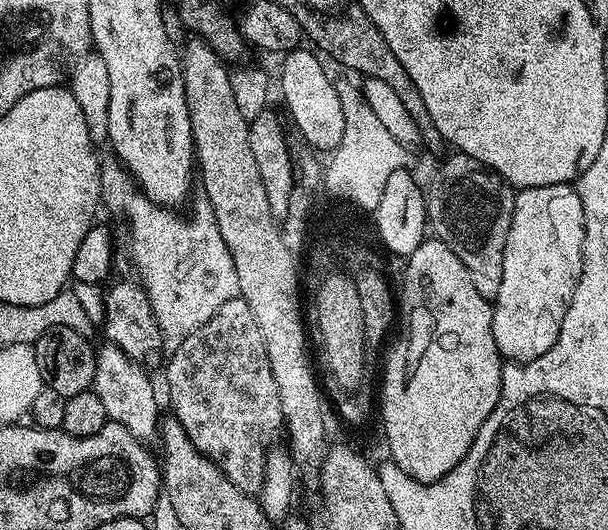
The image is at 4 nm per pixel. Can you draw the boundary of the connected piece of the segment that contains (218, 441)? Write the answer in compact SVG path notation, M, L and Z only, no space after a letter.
M241 298L225 302L225 306L221 306L221 310L217 310L217 314L213 314L213 318L209 318L209 322L205 322L205 326L193 330L193 334L189 334L184 340L181 340L170 356L171 361L167 364L167 392L171 395L171 408L175 411L172 412L174 419L179 420L181 426L185 426L185 434L189 436L189 442L193 442L193 446L199 452L204 452L223 471L223 476L233 486L237 486L243 492L258 493L262 489L263 475L267 469L267 454L273 448L271 439L274 438L278 428L280 431L284 427L284 422L281 414L281 402L277 394L277 382L273 382L273 370L269 370L269 358L265 354L265 338L261 338L261 330L257 327L257 318L253 318L253 310L249 310L249 306Z

